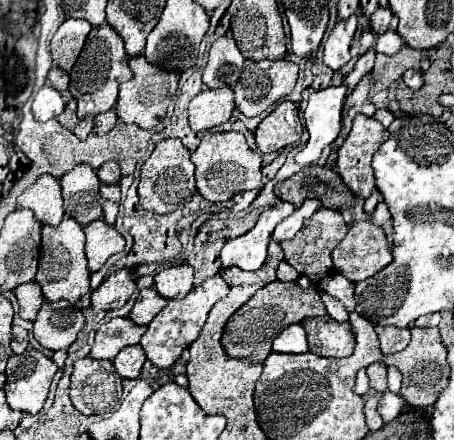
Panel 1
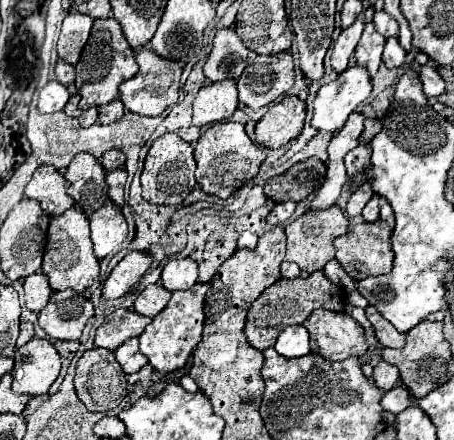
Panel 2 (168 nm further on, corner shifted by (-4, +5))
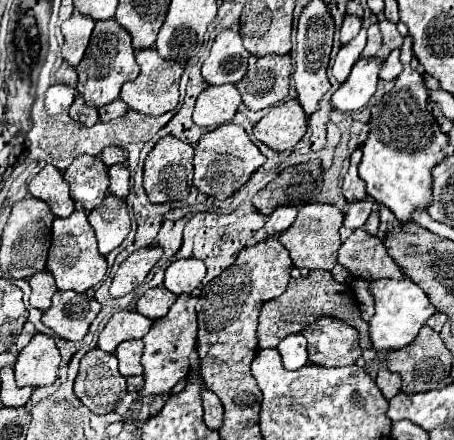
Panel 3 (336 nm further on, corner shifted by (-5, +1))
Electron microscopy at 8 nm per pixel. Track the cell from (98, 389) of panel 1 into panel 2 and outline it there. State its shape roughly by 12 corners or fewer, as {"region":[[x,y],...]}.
{"region":[[108,349],[78,359],[74,387],[88,411],[128,397],[126,373]]}

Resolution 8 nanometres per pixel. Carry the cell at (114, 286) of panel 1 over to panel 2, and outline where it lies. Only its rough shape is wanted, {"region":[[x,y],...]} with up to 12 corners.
{"region":[[130,251],[108,275],[104,299],[124,297],[148,271],[152,257]]}

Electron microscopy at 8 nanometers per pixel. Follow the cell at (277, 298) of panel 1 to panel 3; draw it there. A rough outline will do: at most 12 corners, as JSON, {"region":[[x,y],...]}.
{"region":[[329,271],[291,279],[259,315],[259,349],[301,333],[323,315],[359,331],[369,325],[353,289]]}

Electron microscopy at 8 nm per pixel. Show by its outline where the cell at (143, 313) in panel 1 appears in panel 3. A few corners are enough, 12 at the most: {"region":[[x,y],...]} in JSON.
{"region":[[165,287],[147,289],[137,311],[161,319],[177,297]]}

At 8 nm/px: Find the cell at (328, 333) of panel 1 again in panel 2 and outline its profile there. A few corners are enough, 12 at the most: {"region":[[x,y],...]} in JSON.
{"region":[[316,309],[304,321],[312,353],[362,357],[364,329],[346,313]]}

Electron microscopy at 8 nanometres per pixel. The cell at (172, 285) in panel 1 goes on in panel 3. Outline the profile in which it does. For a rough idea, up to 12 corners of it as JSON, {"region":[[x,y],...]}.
{"region":[[177,259],[165,271],[165,287],[191,293],[205,277],[201,259]]}

